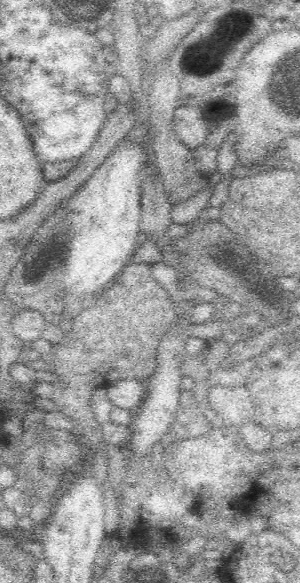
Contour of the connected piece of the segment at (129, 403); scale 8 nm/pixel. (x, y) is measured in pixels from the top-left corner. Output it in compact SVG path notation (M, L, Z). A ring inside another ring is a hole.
M133 378L133 380L121 380L121 382L115 382L115 384L101 384L99 387L105 387L107 389L105 406L118 406L119 408L127 409L133 413L134 410L137 409L135 406L139 406L139 404L141 404L141 400L145 398L145 392L147 389L145 389L142 383L145 382L145 379L147 378L143 378L143 380L135 380L135 378Z

